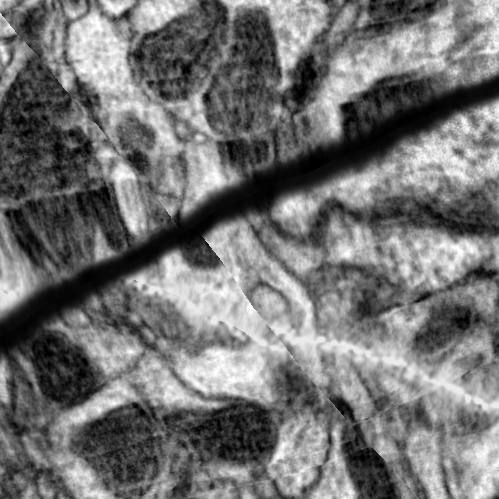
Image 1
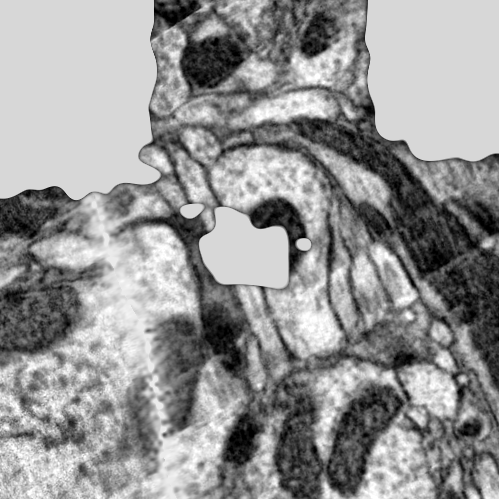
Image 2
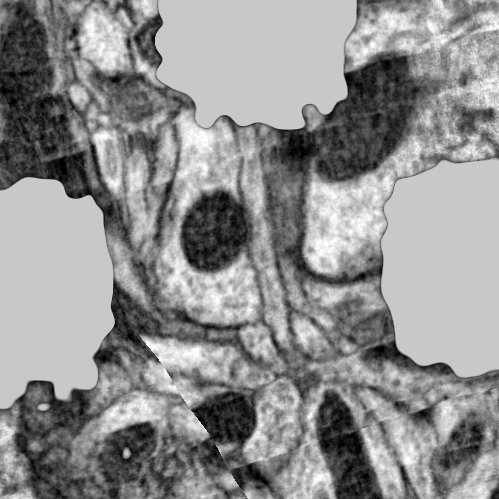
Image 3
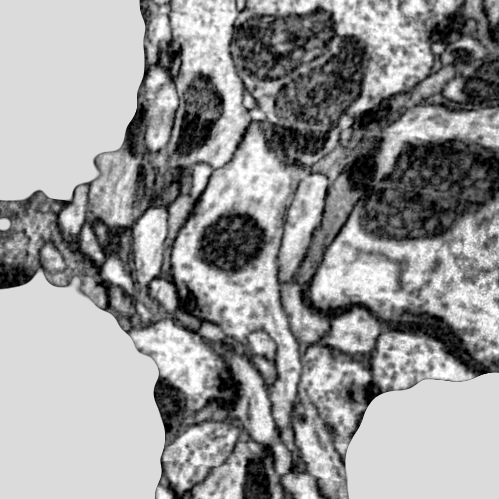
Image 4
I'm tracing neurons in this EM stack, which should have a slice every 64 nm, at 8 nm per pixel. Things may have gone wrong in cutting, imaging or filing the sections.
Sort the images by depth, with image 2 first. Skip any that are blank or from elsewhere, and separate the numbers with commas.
2, 3, 1, 4

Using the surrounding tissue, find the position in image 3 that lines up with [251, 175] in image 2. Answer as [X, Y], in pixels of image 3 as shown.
[218, 297]

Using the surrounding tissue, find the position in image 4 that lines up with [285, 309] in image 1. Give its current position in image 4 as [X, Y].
[275, 359]

